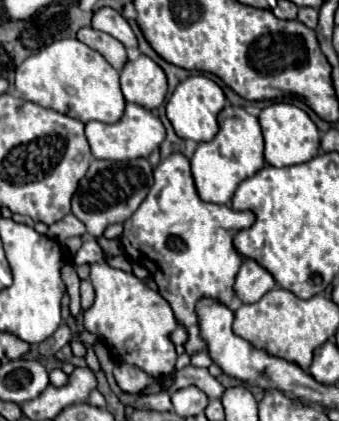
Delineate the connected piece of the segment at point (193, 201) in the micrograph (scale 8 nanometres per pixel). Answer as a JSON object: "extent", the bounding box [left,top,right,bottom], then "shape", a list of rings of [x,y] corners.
{"extent":[119,152,255,356],"shape":[[[179,152],[159,162],[147,198],[125,222],[125,230],[119,238],[121,246],[131,260],[149,270],[159,286],[159,294],[171,304],[177,322],[187,328],[185,352],[189,356],[207,352],[207,342],[201,338],[197,302],[201,298],[213,298],[231,306],[235,298],[235,276],[243,258],[233,248],[233,236],[253,222],[255,214],[251,210],[237,212],[225,204],[203,202],[197,196],[189,160]]]}

